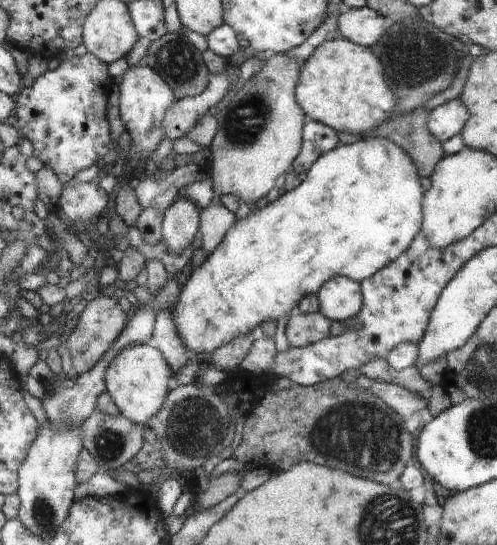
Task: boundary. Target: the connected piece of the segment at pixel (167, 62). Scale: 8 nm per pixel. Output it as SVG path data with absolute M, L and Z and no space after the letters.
M167 34L167 36L152 42L144 64L162 75L163 81L174 91L176 100L200 95L209 85L208 69L202 61L202 55L182 34Z

